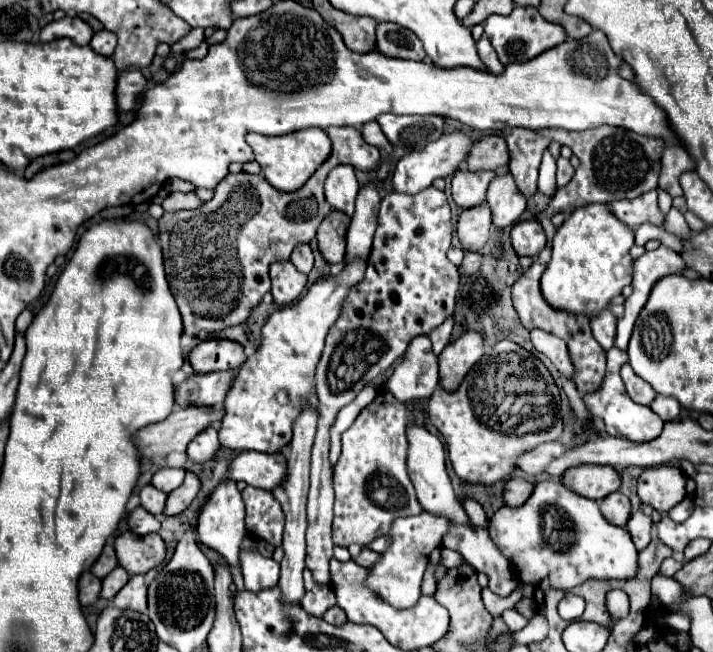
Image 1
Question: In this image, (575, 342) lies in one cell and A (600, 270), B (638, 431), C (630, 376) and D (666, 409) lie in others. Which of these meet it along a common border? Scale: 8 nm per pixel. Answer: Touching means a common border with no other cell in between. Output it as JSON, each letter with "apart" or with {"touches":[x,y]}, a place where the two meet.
{"A":{"touches":[550,305]},"B":{"touches":[602,379]},"C":"apart","D":"apart"}

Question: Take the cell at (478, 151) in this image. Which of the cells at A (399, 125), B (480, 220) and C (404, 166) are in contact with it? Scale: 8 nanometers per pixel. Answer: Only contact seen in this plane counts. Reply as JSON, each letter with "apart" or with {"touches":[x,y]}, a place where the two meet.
{"A":"apart","B":"apart","C":{"touches":[468,151]}}

